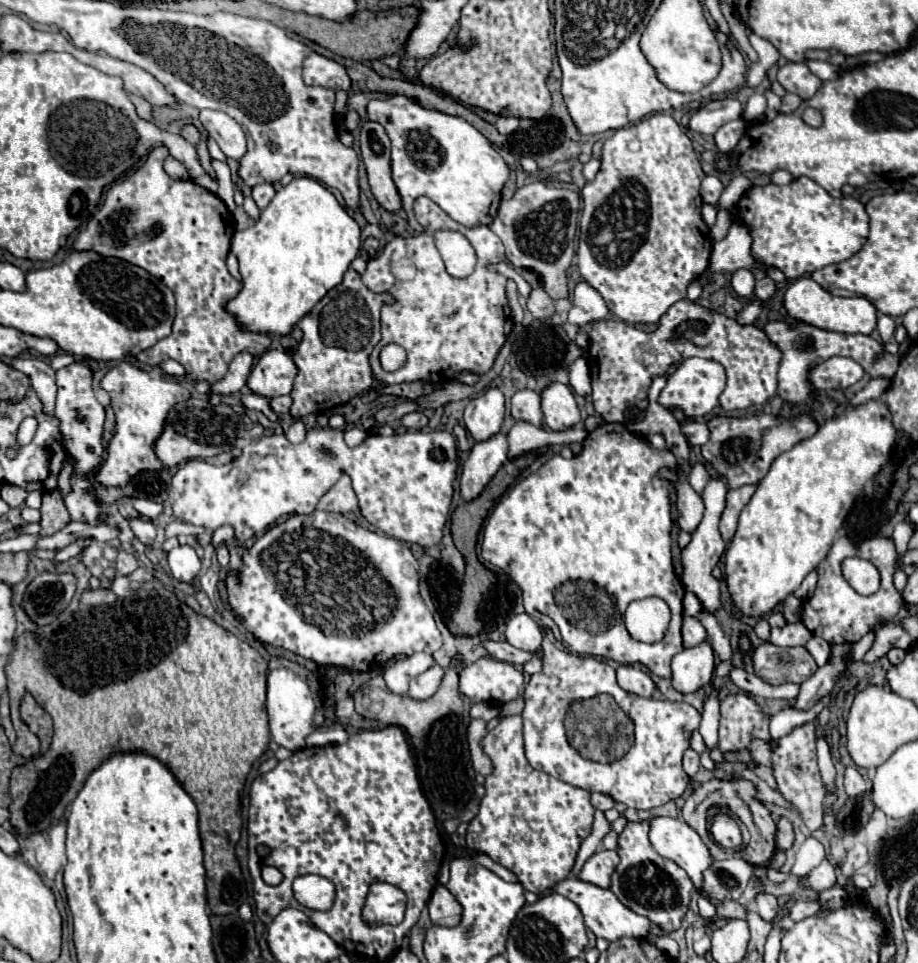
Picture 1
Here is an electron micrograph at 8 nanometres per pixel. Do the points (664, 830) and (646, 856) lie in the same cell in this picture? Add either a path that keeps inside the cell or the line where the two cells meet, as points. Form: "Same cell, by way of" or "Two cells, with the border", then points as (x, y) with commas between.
Two cells, with the border (648, 820), (648, 838), (653, 849), (661, 857), (674, 861), (681, 869), (684, 869), (694, 883), (695, 891)

